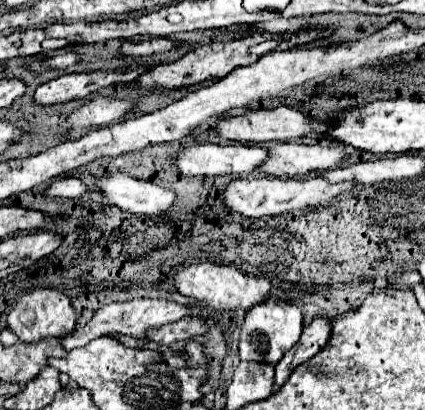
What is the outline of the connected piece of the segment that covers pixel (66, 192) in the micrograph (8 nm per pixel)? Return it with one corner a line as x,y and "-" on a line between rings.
62,177
56,179
48,189
44,191
46,197
68,197
68,199
78,199
88,191
86,183
80,181
78,177

